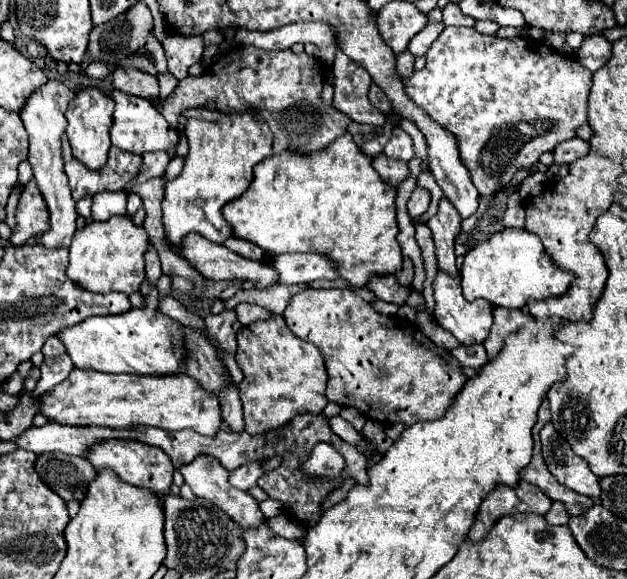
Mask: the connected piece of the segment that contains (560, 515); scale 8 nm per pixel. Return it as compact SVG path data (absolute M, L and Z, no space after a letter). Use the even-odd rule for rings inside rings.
M553 502L551 504L551 510L543 516L549 524L567 524L567 520L569 520L569 516L567 516L567 512L565 512L565 506L563 504L559 504L559 502Z

